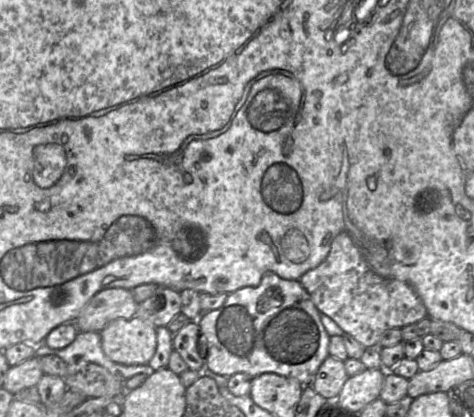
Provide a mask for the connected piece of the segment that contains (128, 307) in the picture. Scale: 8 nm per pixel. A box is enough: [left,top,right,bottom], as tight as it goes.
[74,289,138,332]

